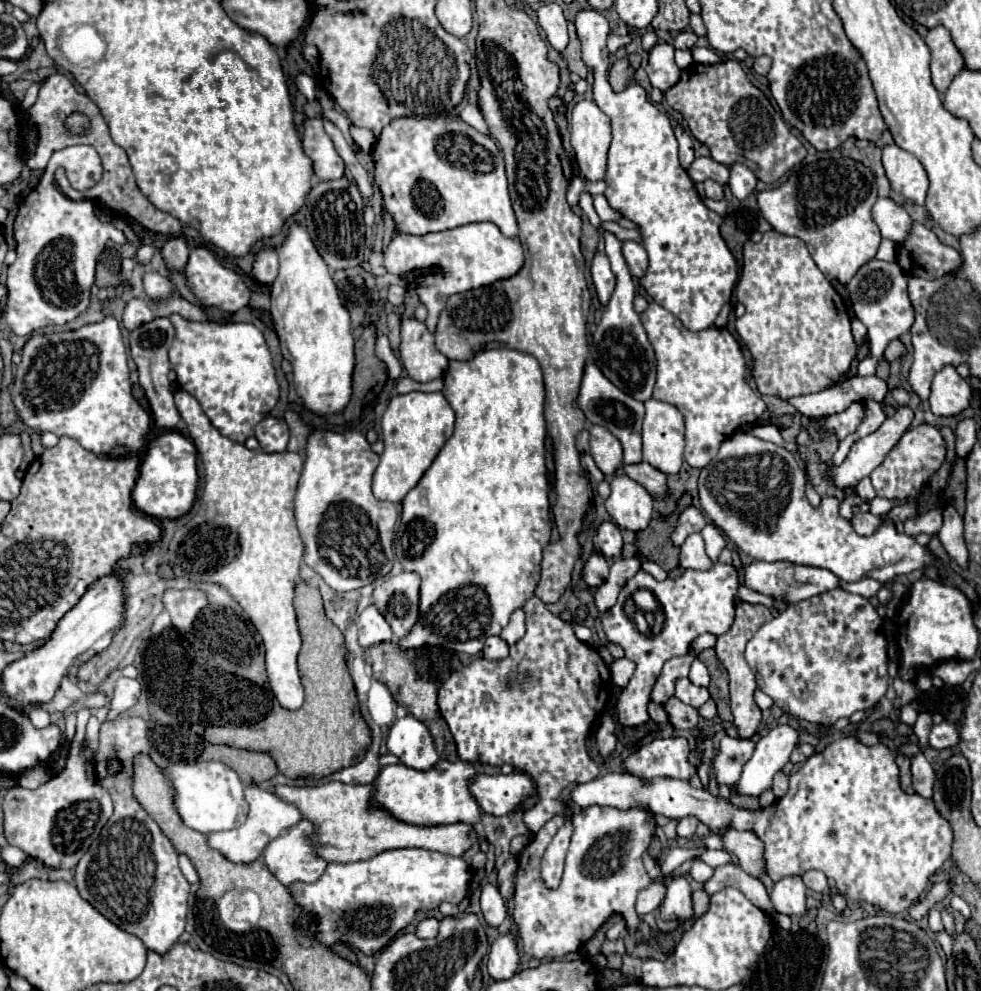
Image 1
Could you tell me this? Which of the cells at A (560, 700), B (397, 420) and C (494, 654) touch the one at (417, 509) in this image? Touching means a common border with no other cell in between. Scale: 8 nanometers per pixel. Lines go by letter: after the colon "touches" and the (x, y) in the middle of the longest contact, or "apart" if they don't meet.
A: touches (527, 600)
B: touches (441, 447)
C: touches (485, 641)

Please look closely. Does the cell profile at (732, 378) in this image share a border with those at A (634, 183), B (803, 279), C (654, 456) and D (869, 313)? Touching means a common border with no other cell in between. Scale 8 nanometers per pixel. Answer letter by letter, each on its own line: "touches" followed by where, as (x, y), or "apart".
A: touches (679, 318)
B: touches (739, 340)
C: touches (683, 418)
D: apart

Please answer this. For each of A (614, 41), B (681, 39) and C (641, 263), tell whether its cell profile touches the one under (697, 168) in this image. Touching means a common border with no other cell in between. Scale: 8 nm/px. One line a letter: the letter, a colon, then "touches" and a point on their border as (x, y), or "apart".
A: apart
B: apart
C: apart

